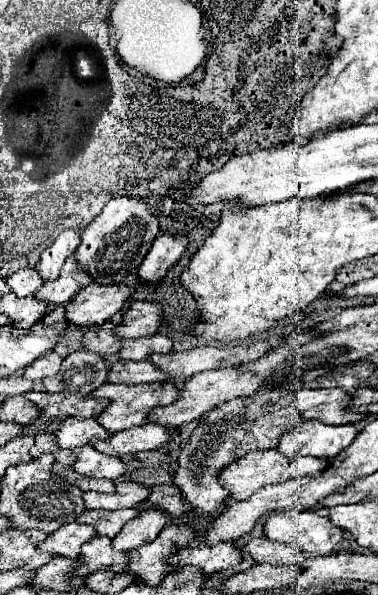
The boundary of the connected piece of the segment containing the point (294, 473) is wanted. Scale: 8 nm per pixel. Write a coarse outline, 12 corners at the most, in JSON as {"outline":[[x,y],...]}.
{"outline":[[247,453],[221,473],[235,501],[265,485],[319,477],[329,459]]}

